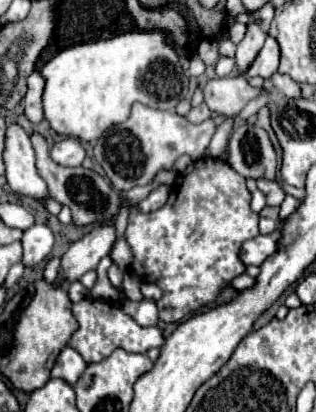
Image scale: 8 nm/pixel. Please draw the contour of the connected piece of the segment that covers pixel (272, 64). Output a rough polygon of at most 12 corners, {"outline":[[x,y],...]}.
{"outline":[[266,39],[244,77],[270,77],[278,69],[278,43]]}

